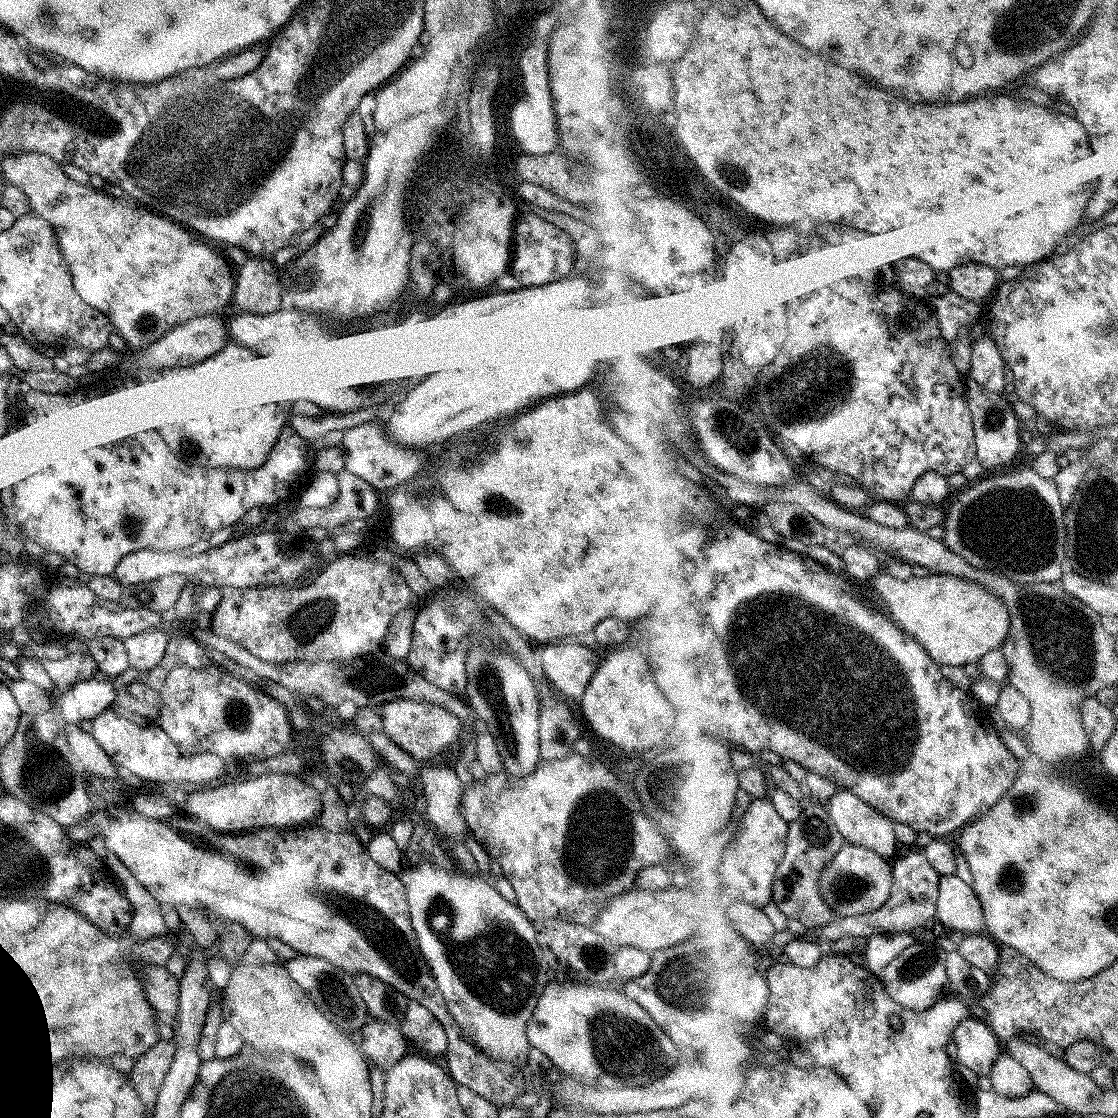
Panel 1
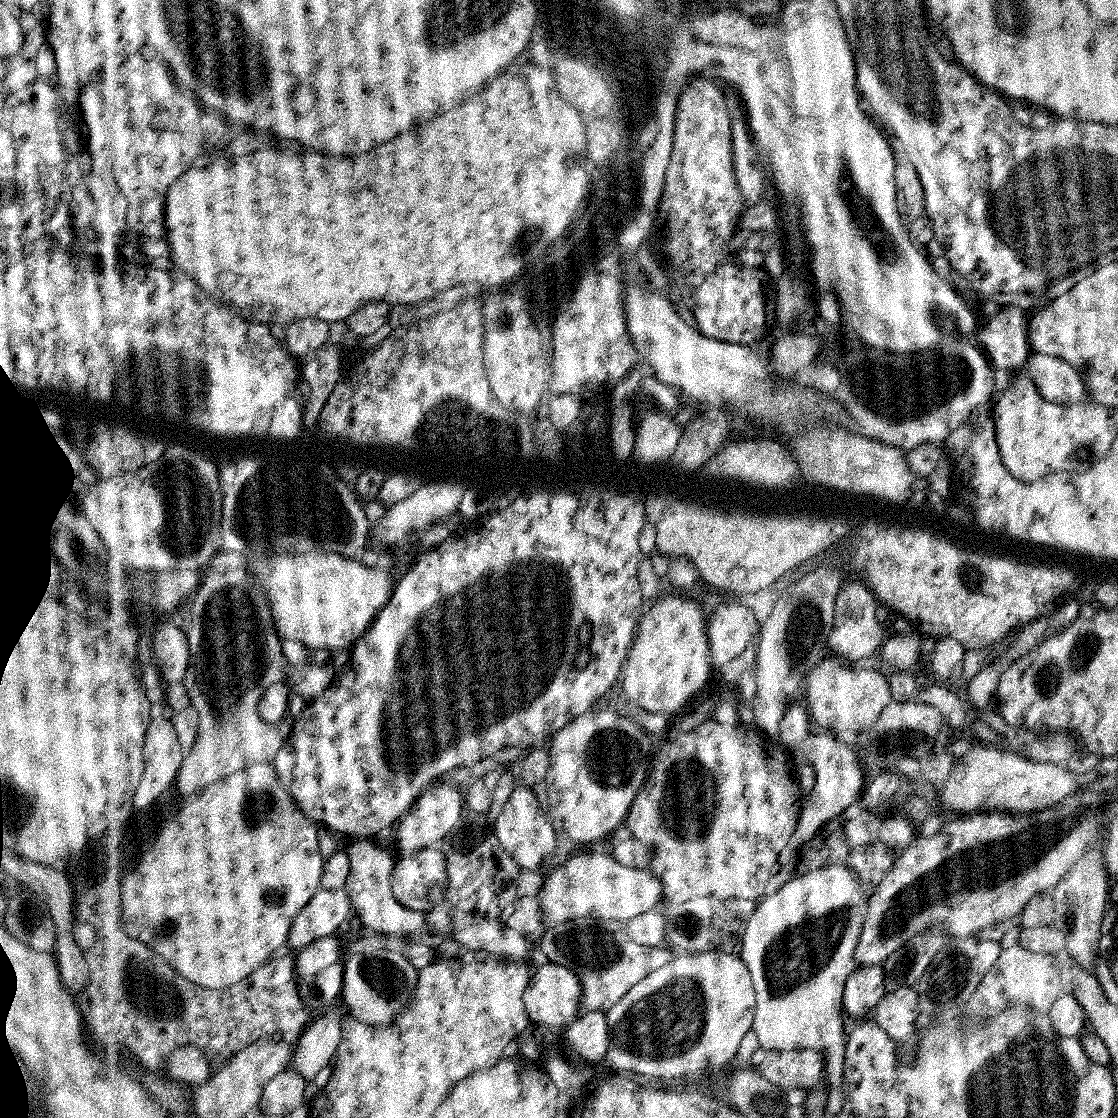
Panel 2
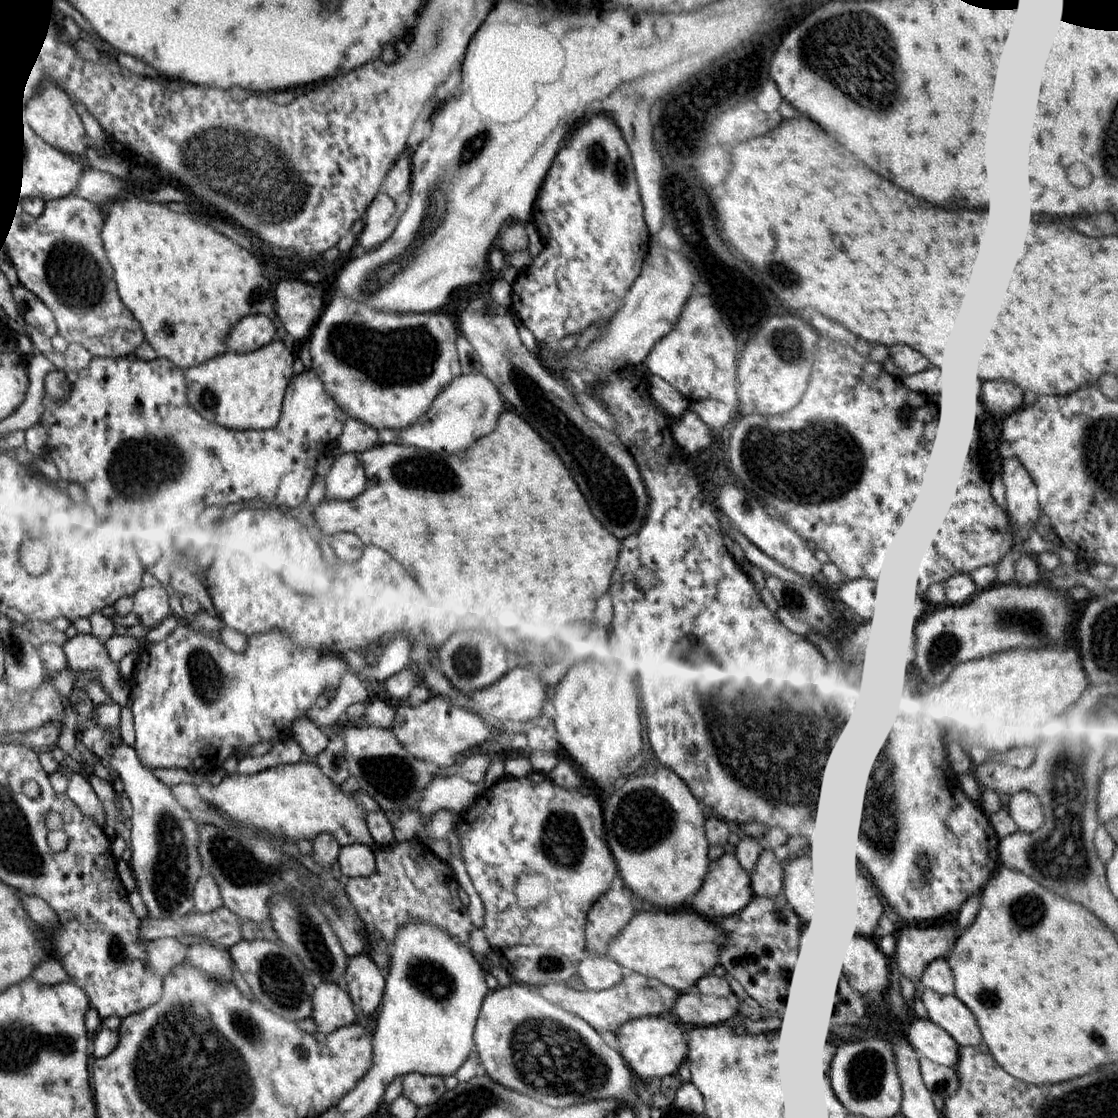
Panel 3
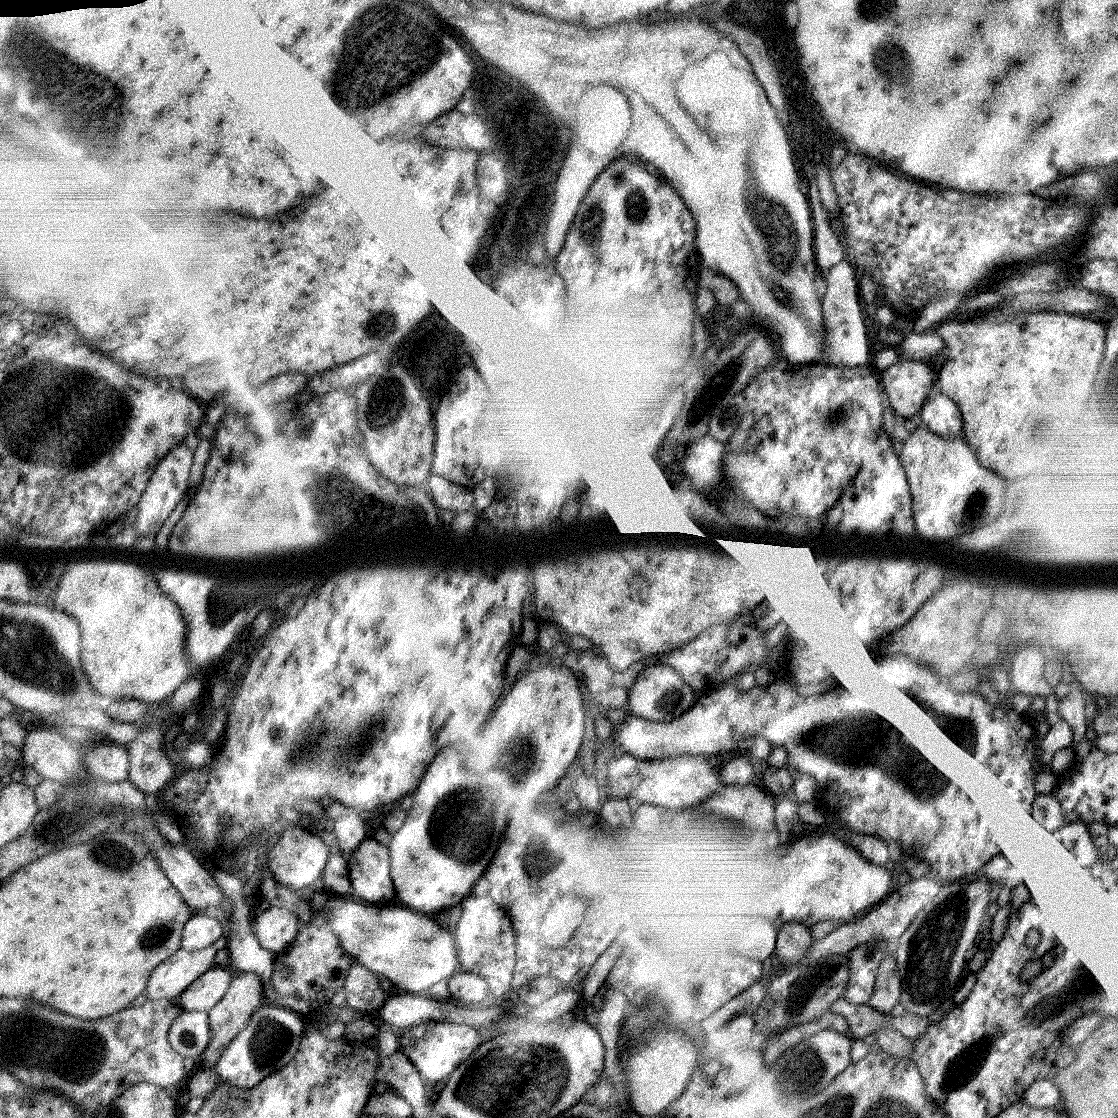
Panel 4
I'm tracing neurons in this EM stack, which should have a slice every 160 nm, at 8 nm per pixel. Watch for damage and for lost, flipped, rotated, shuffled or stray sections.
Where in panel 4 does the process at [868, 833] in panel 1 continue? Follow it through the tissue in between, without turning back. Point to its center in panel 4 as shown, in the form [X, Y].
[297, 861]

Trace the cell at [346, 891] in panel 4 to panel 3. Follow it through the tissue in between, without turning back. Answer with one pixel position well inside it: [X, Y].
[767, 881]

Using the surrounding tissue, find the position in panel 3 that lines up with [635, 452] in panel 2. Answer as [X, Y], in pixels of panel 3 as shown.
[634, 435]

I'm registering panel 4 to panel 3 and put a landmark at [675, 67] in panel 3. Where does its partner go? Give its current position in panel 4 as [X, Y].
[562, 81]

